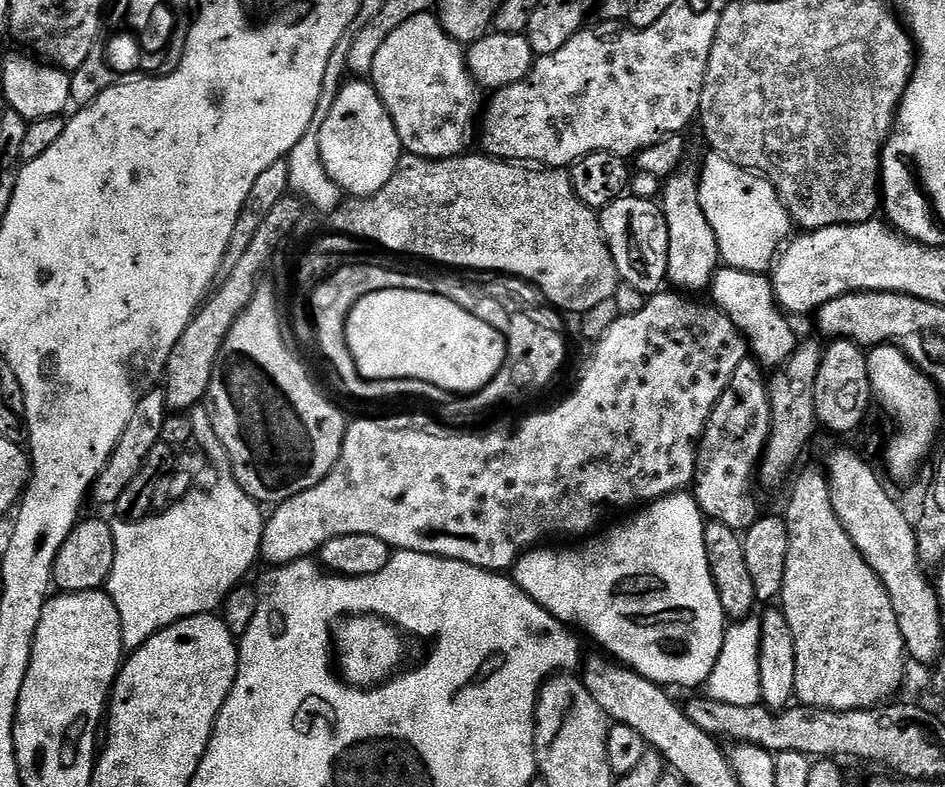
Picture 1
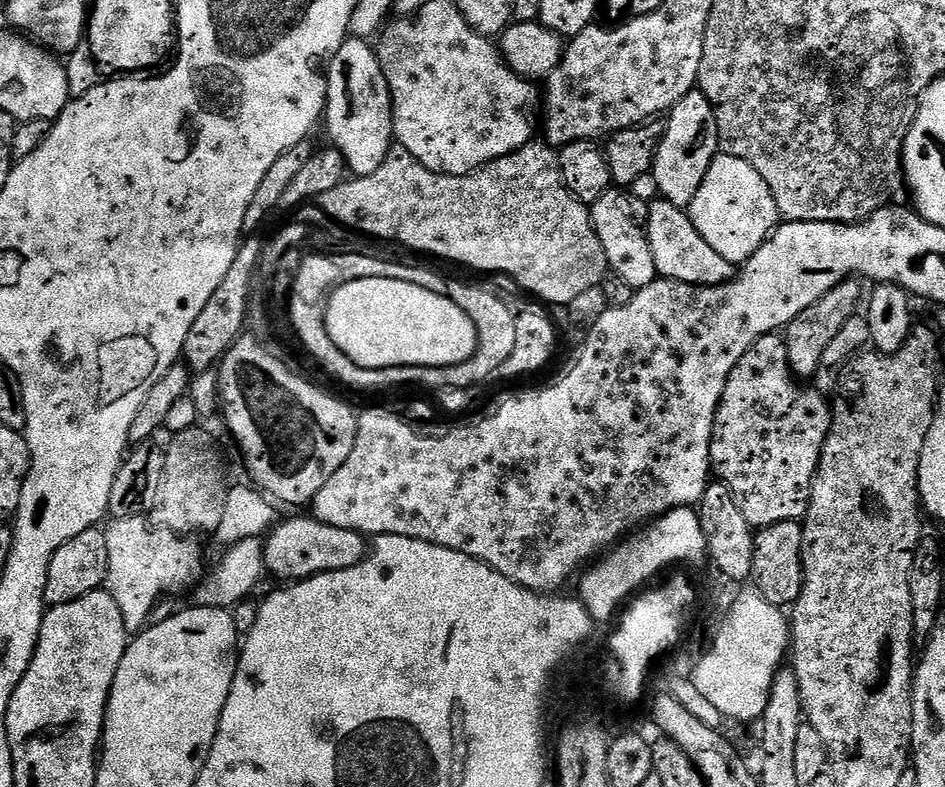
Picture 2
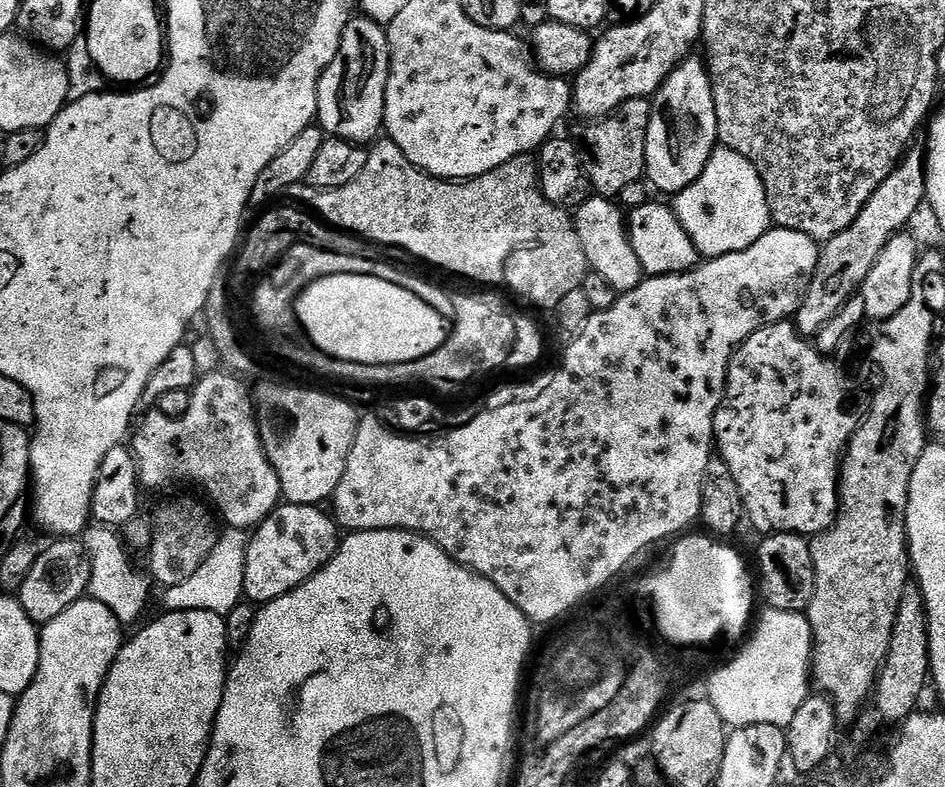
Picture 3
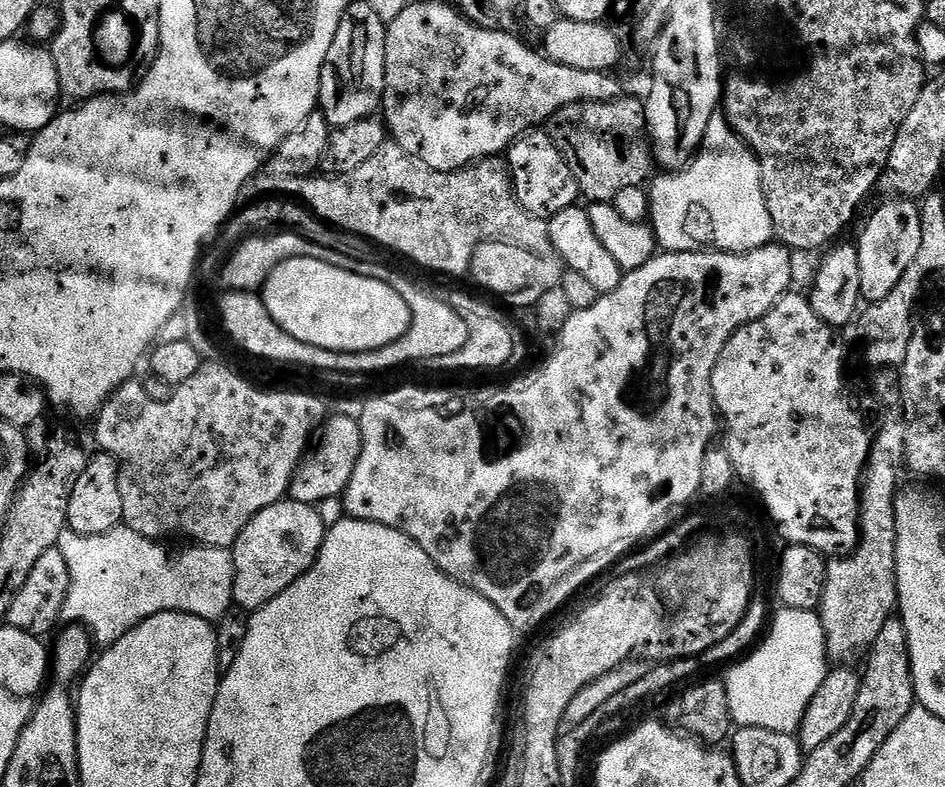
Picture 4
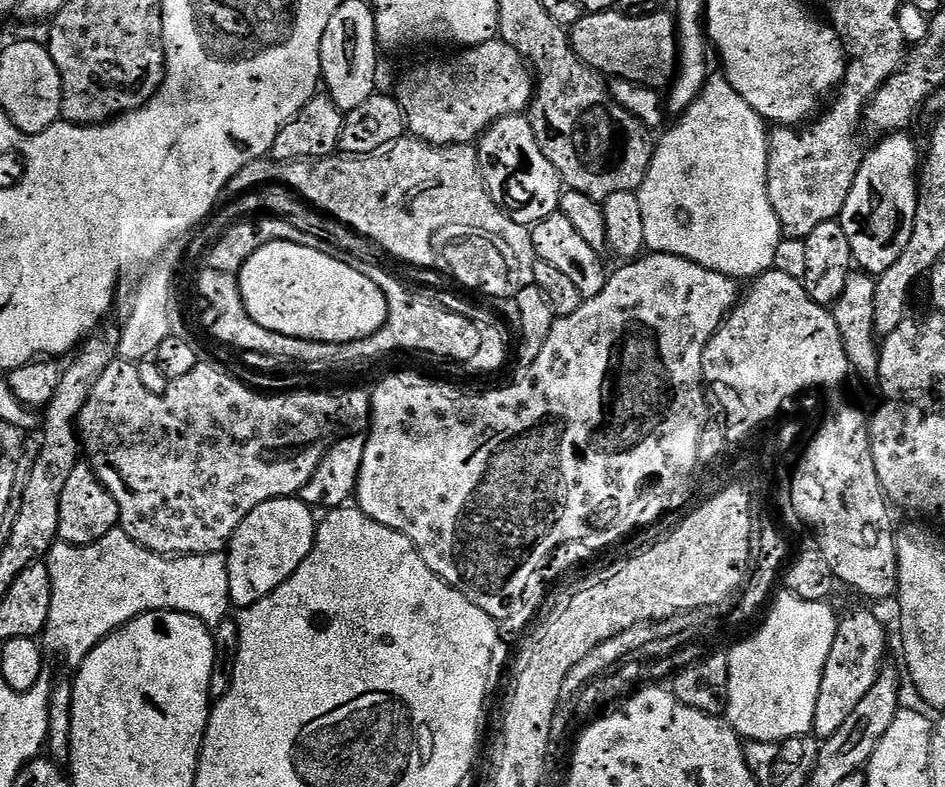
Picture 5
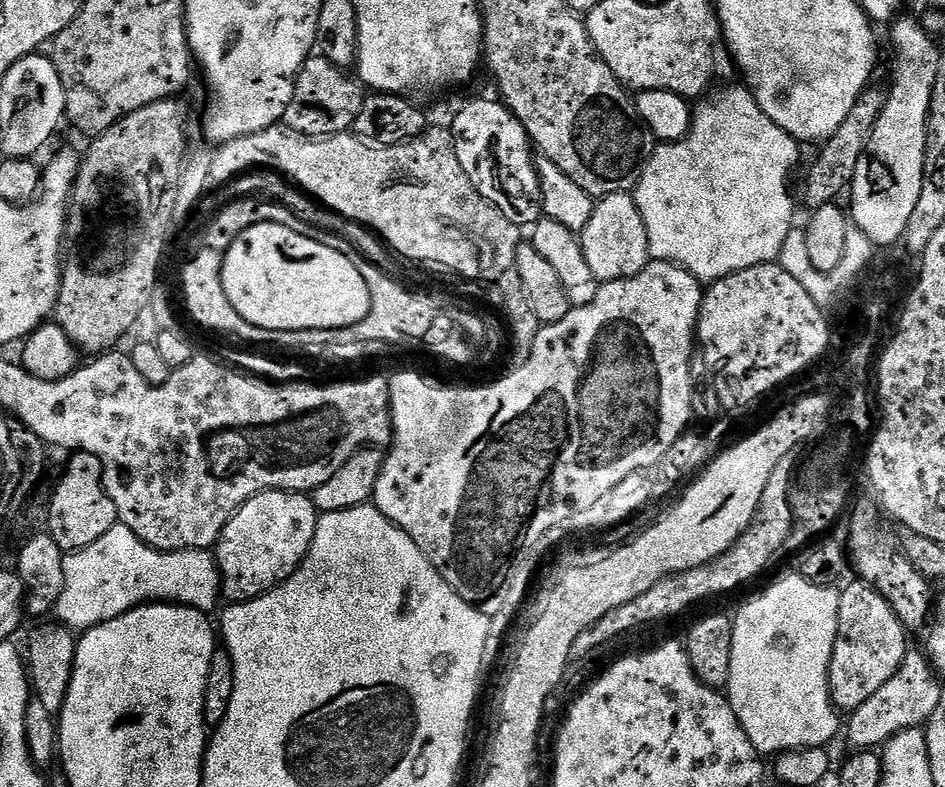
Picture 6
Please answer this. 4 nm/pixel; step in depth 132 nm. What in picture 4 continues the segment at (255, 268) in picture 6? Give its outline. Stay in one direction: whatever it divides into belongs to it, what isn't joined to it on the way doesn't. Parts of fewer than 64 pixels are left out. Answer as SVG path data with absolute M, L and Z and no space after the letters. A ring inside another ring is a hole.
M290 258L268 276L262 299L270 318L282 330L311 346L353 353L378 351L407 334L411 312L396 288L332 263L314 258Z

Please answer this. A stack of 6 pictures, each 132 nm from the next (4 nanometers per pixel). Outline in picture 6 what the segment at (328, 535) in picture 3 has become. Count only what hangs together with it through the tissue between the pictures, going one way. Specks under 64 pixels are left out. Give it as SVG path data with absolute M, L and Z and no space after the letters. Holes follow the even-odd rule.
M263 492L250 498L226 522L214 549L223 599L253 600L290 578L314 542L317 519L311 495L303 492Z

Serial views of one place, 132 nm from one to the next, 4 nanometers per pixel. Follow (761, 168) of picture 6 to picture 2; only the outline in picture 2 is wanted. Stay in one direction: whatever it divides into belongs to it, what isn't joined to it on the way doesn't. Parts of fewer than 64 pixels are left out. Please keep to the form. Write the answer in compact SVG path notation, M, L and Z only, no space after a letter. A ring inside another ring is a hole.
M717 154L710 170L706 170L706 178L702 178L702 186L698 186L698 194L694 194L686 211L698 234L706 238L726 262L737 266L743 266L761 248L781 219L774 194L762 174L758 174L750 162L723 154Z

